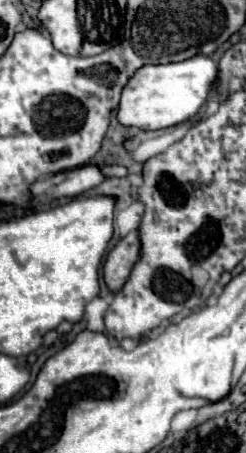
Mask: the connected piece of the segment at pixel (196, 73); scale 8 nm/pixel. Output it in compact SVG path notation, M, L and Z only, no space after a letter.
M193 56L191 60L143 66L131 80L127 80L117 106L117 120L121 126L137 130L161 130L189 120L203 106L209 86L217 76L217 64L209 56Z

